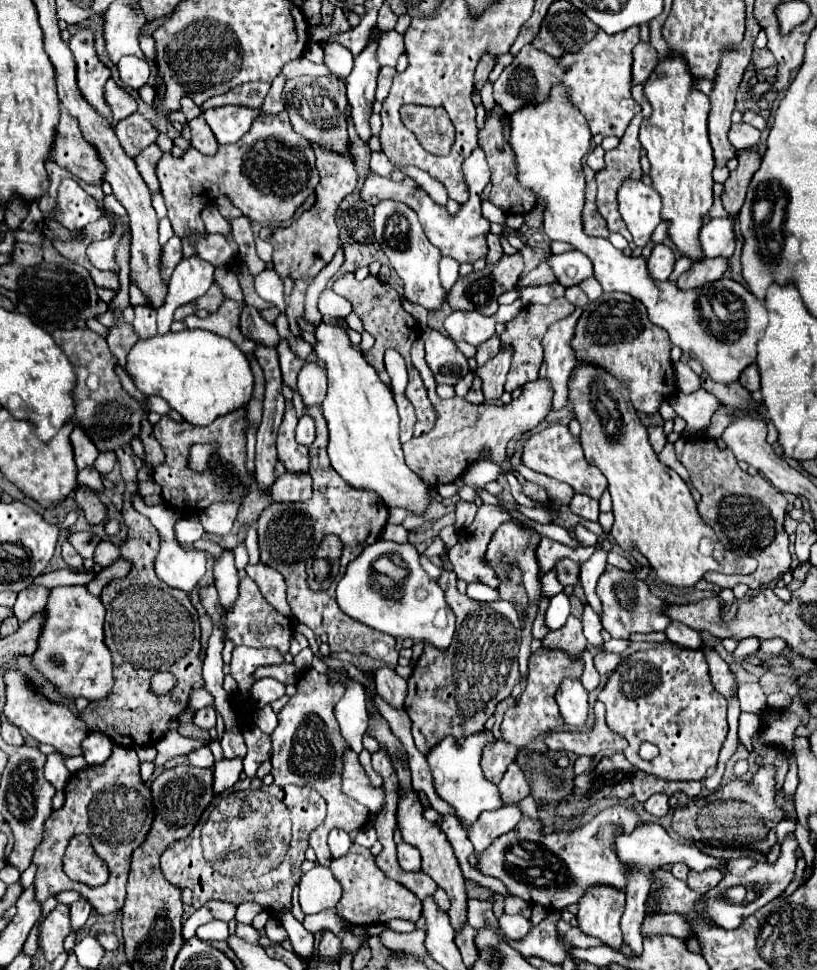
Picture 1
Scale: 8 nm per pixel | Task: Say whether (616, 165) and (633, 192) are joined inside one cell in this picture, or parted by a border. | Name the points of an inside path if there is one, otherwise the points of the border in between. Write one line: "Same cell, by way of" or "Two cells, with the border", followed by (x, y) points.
Two cells, with the border (632, 241), (632, 234), (629, 232), (623, 217), (619, 214), (617, 194), (620, 192), (621, 186), (628, 179), (640, 180)

